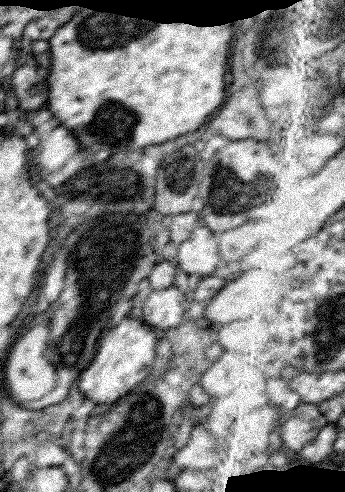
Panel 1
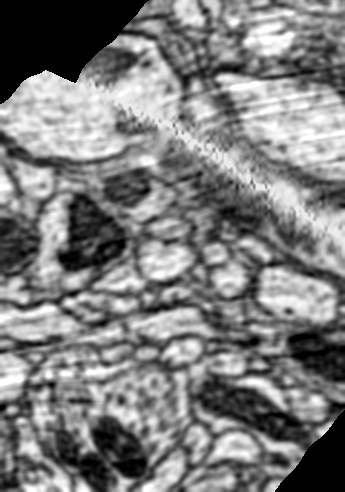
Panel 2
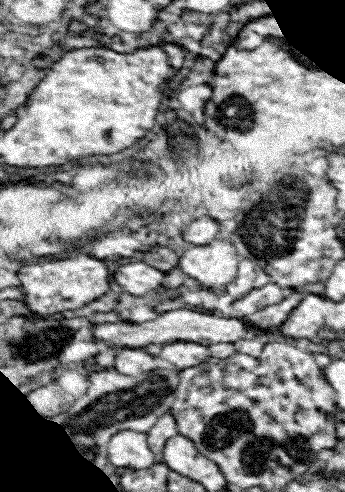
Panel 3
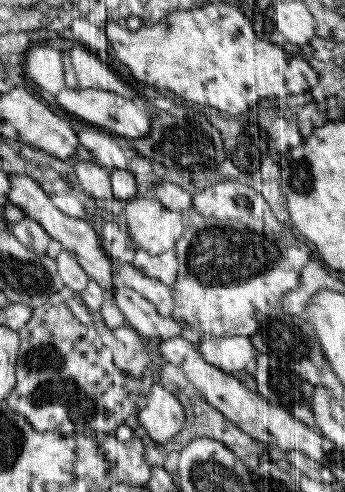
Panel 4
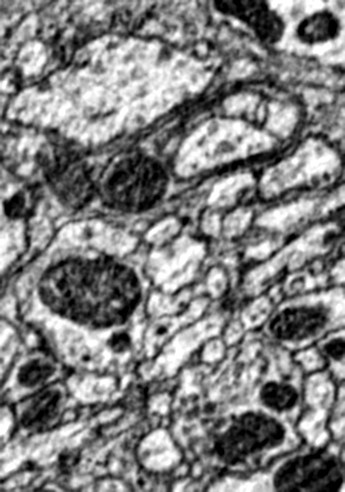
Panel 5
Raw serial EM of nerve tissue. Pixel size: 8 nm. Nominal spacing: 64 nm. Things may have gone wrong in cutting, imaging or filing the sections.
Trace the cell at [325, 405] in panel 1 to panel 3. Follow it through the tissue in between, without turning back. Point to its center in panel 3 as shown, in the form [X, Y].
[177, 483]

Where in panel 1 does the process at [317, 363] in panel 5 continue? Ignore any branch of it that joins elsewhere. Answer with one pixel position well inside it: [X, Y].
[278, 392]

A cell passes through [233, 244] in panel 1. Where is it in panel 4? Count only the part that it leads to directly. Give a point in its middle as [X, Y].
[164, 267]

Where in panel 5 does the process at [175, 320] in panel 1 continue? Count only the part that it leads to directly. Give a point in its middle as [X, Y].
[239, 219]

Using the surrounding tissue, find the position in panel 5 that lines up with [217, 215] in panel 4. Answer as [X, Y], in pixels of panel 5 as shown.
[112, 253]

